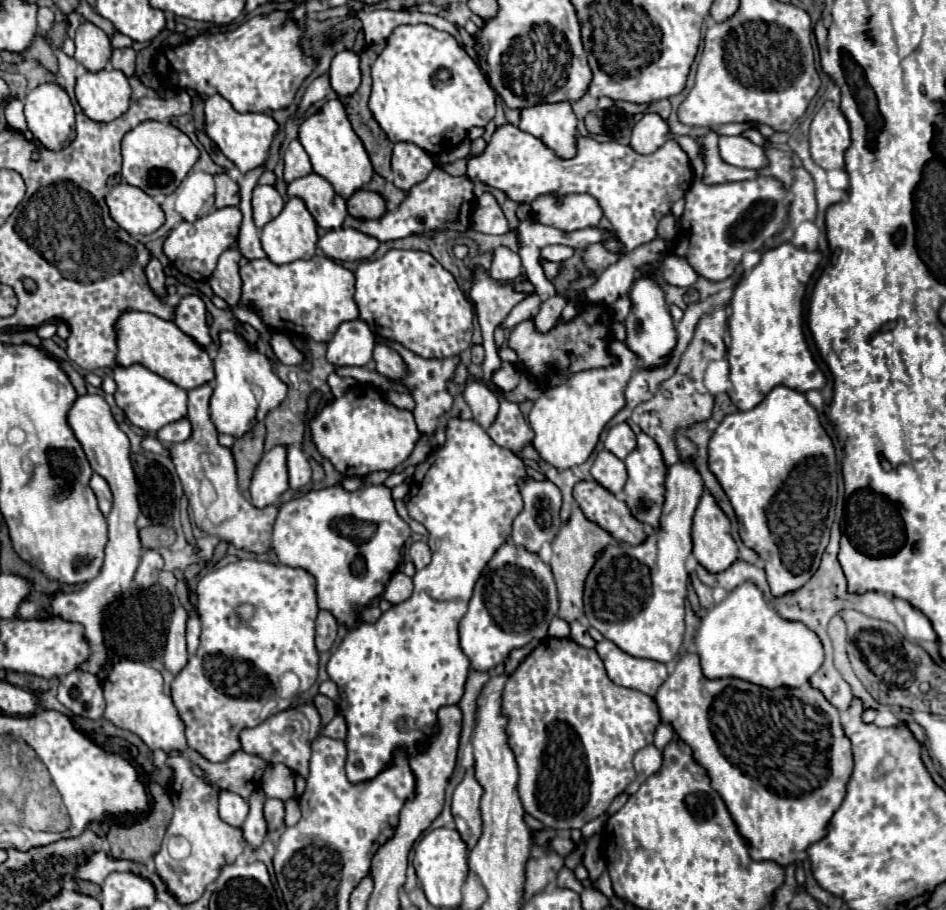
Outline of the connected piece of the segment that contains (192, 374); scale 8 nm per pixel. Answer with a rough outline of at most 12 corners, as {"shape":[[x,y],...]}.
{"shape":[[123,312],[115,366],[141,364],[193,390],[215,378],[175,322]]}

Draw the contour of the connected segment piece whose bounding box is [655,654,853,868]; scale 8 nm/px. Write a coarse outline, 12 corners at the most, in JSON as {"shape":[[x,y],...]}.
{"shape":[[709,680],[655,702],[753,860],[823,840],[853,758],[809,684]]}

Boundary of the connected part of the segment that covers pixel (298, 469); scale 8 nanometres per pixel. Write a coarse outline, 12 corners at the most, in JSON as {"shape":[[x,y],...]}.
{"shape":[[295,446],[287,448],[289,486],[301,490],[311,482],[311,466]]}

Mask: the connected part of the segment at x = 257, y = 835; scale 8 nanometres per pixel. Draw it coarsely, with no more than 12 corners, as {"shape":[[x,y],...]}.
{"shape":[[265,792],[249,798],[249,816],[241,826],[243,838],[257,850],[267,836],[263,820]]}

